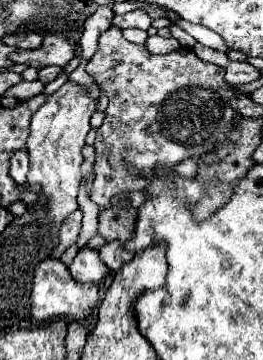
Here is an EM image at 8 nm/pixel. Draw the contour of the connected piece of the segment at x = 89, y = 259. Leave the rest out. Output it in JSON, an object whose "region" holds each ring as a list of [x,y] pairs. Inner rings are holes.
{"region":[[[86,246],[78,252],[74,262],[68,266],[68,270],[76,282],[100,284],[108,276],[108,268],[100,260],[98,250],[90,250]]]}

